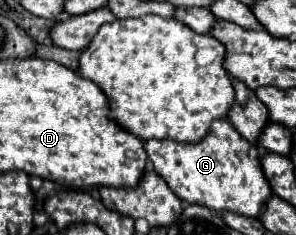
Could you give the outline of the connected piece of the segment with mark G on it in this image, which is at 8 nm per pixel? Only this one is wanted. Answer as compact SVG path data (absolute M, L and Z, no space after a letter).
M214 120L200 142L182 144L176 140L146 140L144 150L152 168L166 180L170 190L190 204L204 204L212 212L238 212L256 218L272 196L264 172L260 172L260 152L256 144L244 140L228 120Z

